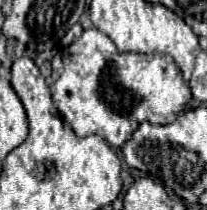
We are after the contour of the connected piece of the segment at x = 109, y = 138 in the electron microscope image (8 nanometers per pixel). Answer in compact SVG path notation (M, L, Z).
M91 27L69 45L69 59L73 63L73 73L61 73L61 77L51 85L53 105L63 117L63 121L75 131L77 137L99 135L111 147L121 147L125 139L137 129L139 123L149 121L153 125L171 123L177 117L177 111L183 111L191 99L189 85L183 81L179 67L167 55L139 55L139 53L121 53L115 43Z

